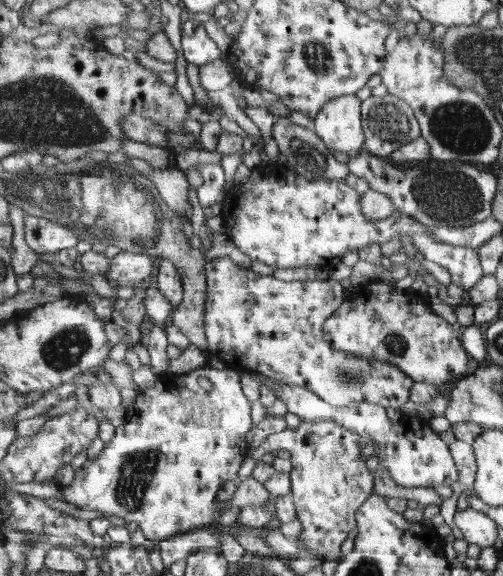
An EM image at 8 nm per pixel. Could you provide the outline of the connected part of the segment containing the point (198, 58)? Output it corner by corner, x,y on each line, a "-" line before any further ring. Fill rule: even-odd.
192,16
182,25
181,45
185,60
198,68
221,57
221,49
209,37
205,22

